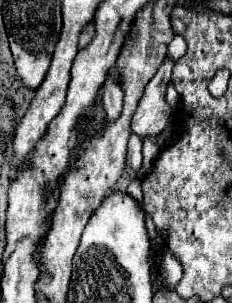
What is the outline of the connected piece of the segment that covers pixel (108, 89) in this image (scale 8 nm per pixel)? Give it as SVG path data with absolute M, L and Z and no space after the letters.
M110 77L106 83L104 83L104 93L102 93L102 99L104 99L104 111L106 111L106 117L110 121L116 121L122 113L122 89L120 85Z

